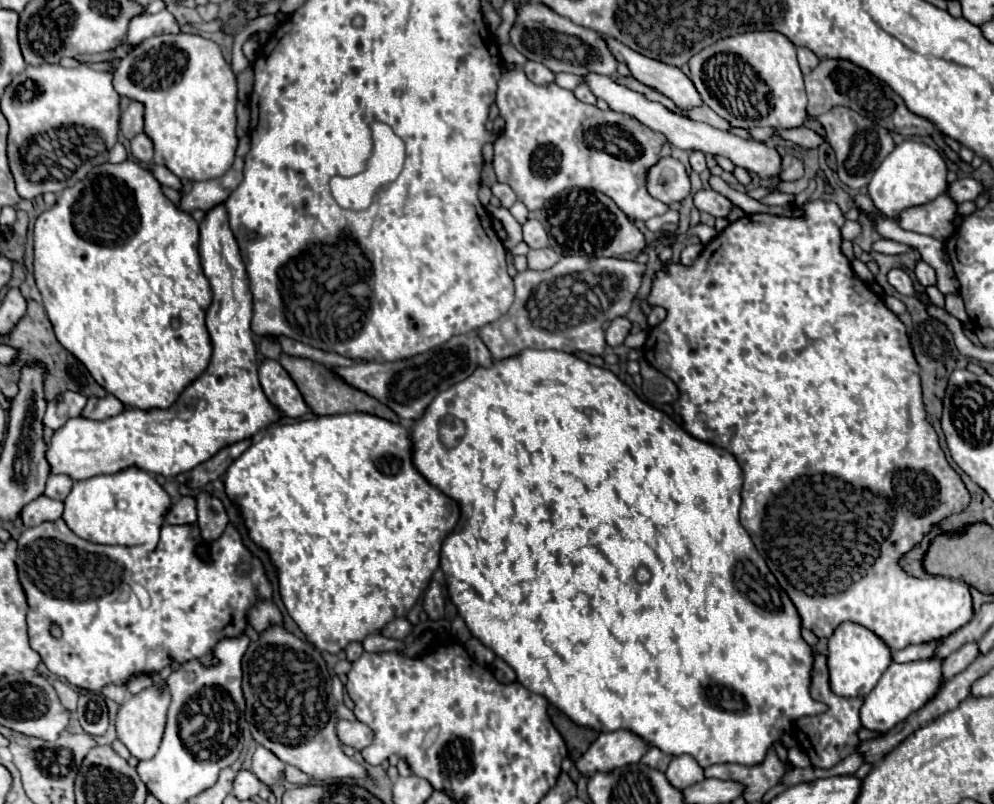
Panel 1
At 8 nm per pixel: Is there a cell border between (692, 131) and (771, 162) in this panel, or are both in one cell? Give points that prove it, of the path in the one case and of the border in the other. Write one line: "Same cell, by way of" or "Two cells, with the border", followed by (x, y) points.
Same cell, by way of (712, 137)

